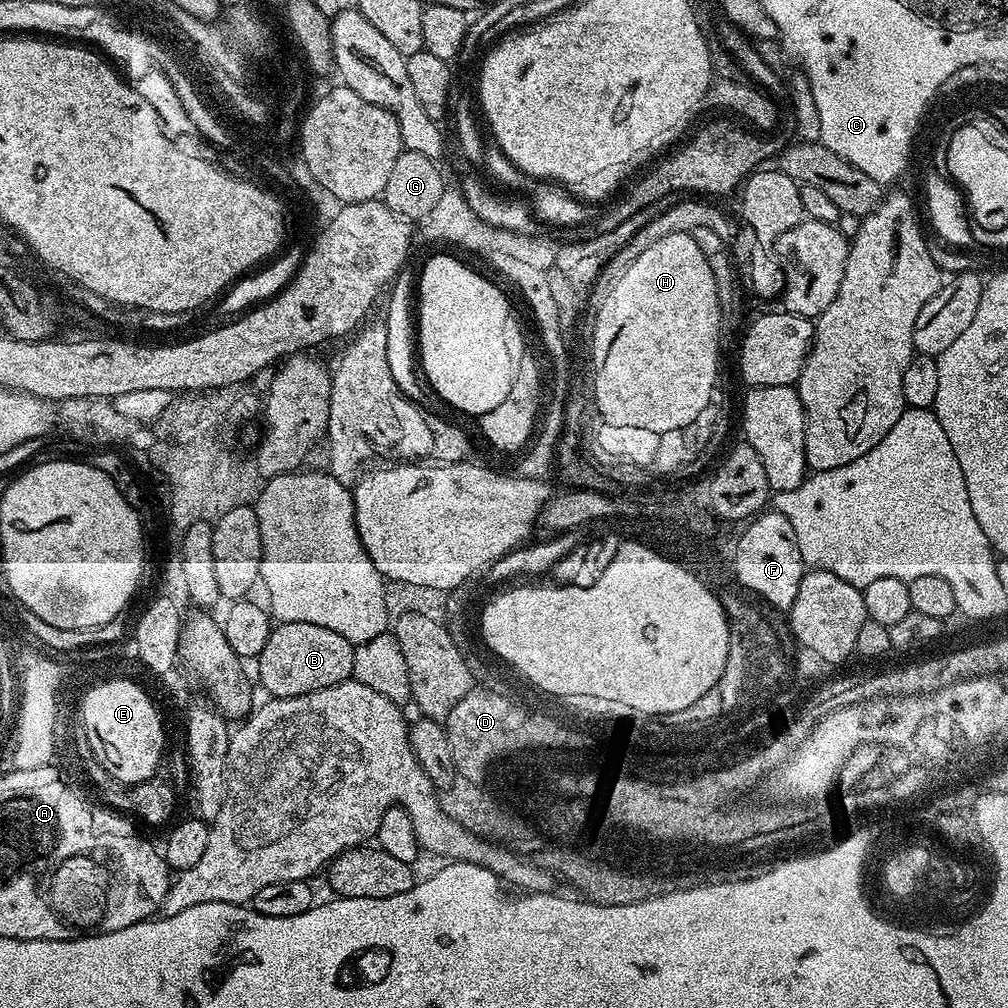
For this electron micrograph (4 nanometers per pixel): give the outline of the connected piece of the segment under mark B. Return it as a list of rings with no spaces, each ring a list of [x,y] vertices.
[[[280,622],[273,627],[270,638],[266,638],[266,646],[262,646],[262,654],[255,661],[256,672],[269,697],[294,698],[314,690],[326,690],[349,679],[354,670],[354,652],[352,643],[342,638],[342,634],[326,630],[326,626],[314,626],[314,622]]]

